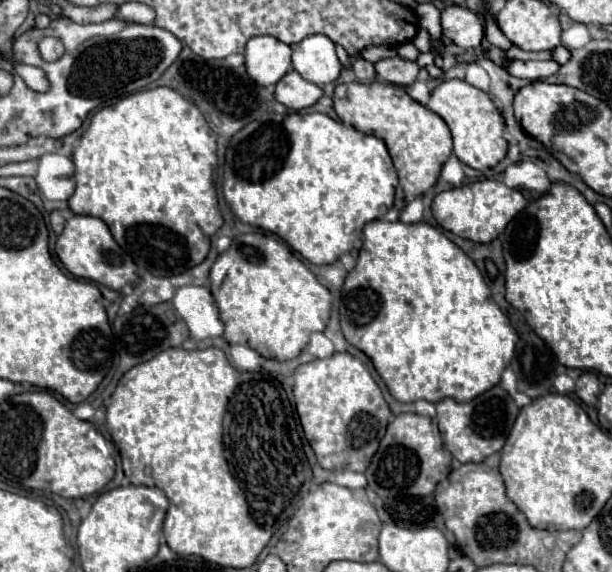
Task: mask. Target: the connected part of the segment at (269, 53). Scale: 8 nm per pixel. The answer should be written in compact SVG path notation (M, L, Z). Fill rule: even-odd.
M269 35L253 37L245 49L245 67L255 83L275 85L291 69L291 47Z

